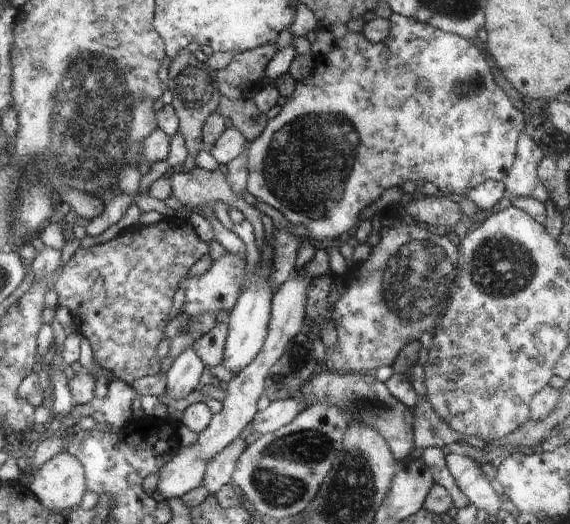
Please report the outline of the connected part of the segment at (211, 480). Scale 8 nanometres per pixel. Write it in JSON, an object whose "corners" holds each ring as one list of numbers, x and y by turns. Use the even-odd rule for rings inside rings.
{"corners":[[238,438,206,464,207,468,202,485,209,494,215,494,223,485,231,483,231,477,236,469,236,464,245,449,247,449,245,444,245,441]]}

